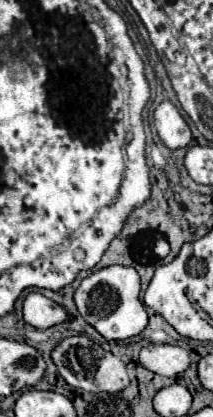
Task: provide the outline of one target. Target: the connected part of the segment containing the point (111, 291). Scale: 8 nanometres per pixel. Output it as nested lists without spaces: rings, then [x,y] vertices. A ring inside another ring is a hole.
[[[107,266],[91,276],[83,278],[75,290],[75,304],[79,314],[105,338],[105,340],[125,340],[137,336],[147,326],[147,310],[139,298],[141,284],[135,268],[129,266]]]

